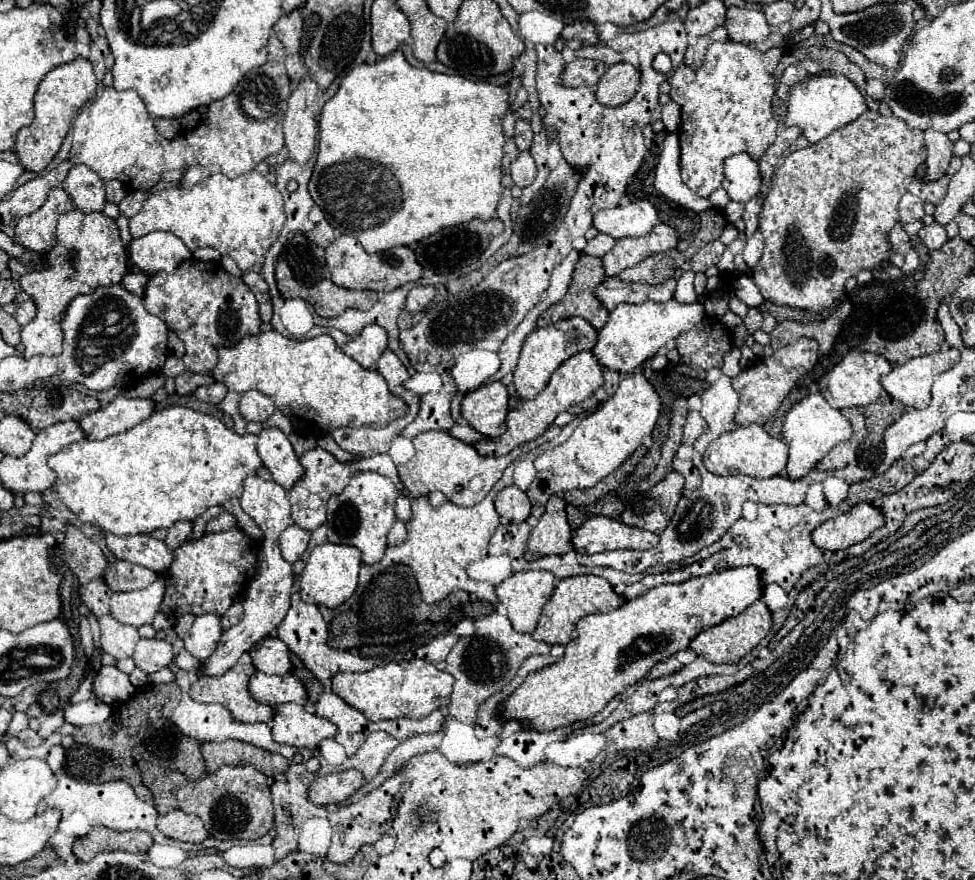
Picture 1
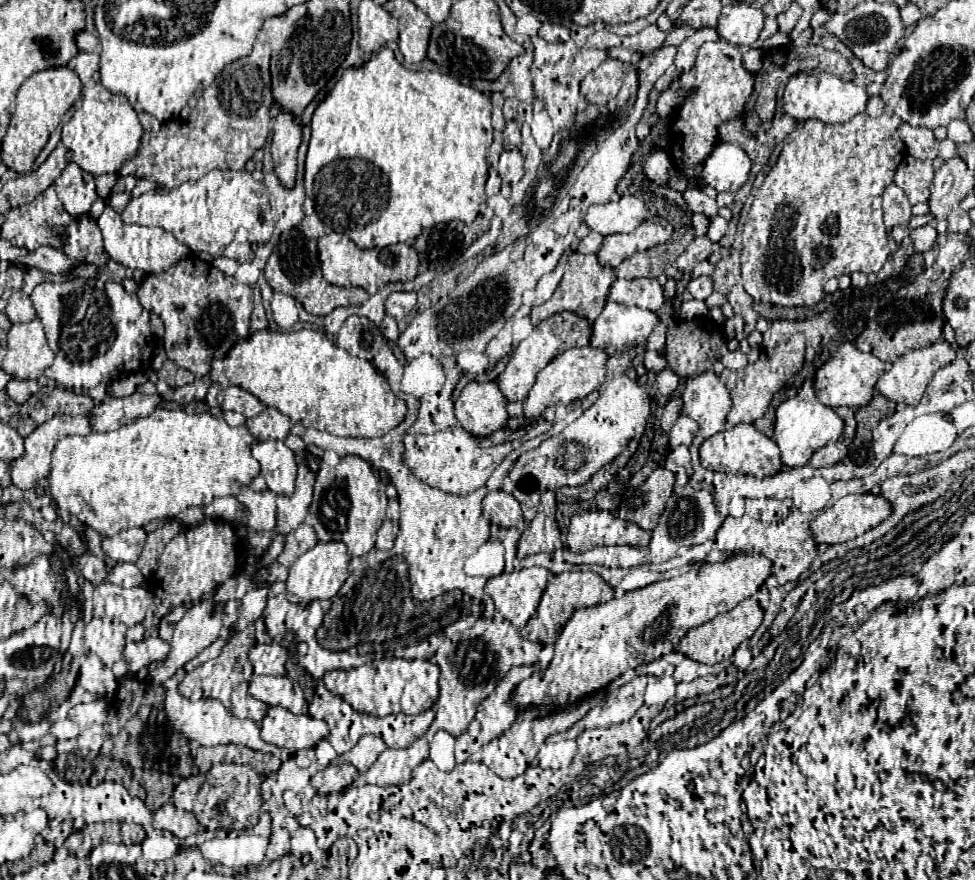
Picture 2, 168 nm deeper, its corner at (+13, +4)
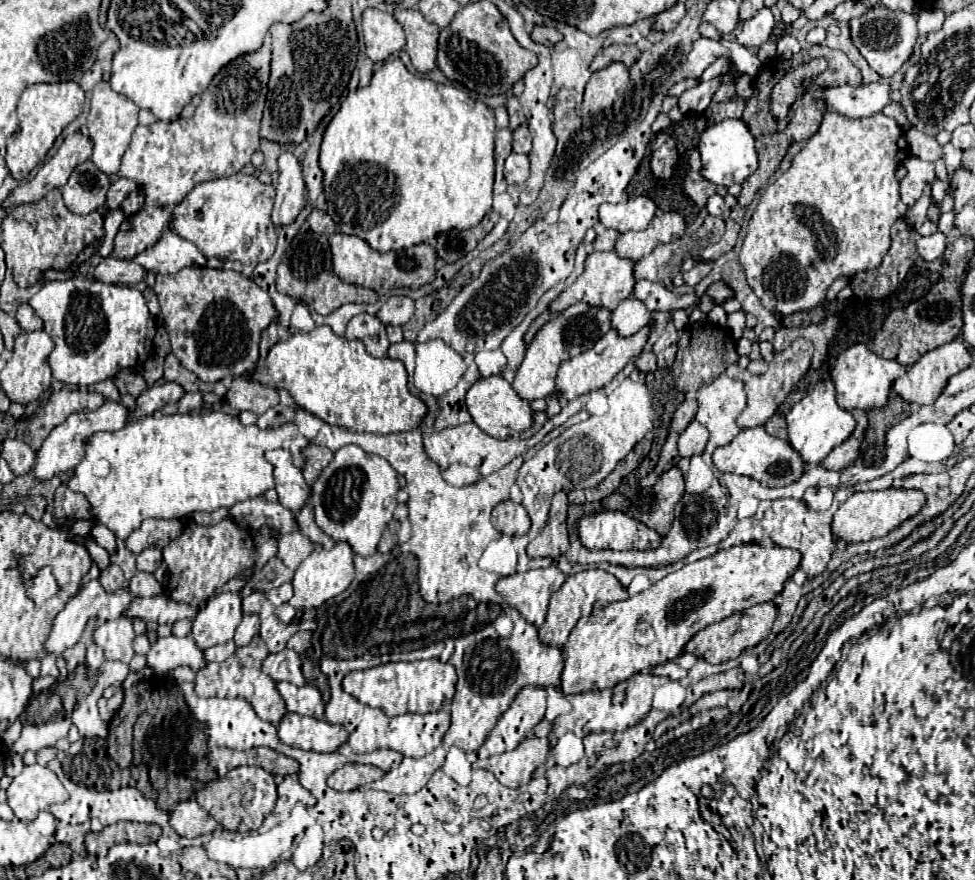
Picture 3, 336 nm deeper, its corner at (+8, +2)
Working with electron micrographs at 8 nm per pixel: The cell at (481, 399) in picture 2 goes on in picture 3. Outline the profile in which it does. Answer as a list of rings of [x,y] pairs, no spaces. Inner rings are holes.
[[[489,376],[489,378],[477,380],[469,388],[465,404],[469,408],[469,414],[471,414],[473,422],[483,432],[487,432],[489,436],[493,436],[497,440],[505,440],[513,434],[519,434],[519,432],[529,430],[533,426],[533,410],[531,410],[529,402],[523,400],[503,376]]]

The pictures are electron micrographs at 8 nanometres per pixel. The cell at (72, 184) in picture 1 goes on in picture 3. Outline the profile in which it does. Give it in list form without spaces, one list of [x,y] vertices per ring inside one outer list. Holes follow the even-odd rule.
[[[91,160],[79,164],[67,184],[61,188],[65,206],[73,214],[89,214],[105,204],[105,196],[111,182]]]

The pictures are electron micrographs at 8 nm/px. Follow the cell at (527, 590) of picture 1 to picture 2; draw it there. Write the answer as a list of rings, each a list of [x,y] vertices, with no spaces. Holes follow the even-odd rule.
[[[534,566],[520,572],[502,572],[486,582],[484,592],[494,600],[496,610],[516,628],[524,628],[534,616],[548,584],[548,570]]]

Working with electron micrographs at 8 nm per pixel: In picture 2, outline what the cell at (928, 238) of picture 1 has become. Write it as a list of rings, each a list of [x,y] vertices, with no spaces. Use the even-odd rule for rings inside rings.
[[[926,224],[926,226],[920,226],[920,228],[914,228],[910,230],[910,238],[914,242],[914,248],[918,252],[926,252],[932,248],[932,244],[936,242],[936,228],[934,224]]]

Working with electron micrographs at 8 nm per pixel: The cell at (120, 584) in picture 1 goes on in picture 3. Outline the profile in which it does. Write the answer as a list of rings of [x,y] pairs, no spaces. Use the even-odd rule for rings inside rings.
[[[137,572],[137,576],[133,576],[129,582],[129,590],[137,596],[157,596],[163,592],[161,584],[149,572]]]

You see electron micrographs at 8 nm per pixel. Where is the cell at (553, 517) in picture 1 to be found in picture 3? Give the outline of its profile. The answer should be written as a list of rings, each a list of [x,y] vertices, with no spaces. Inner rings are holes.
[[[557,492],[553,496],[551,512],[549,512],[549,522],[541,530],[541,534],[529,542],[527,554],[531,558],[541,558],[541,556],[551,556],[557,558],[569,550],[569,536],[567,536],[567,492]]]

